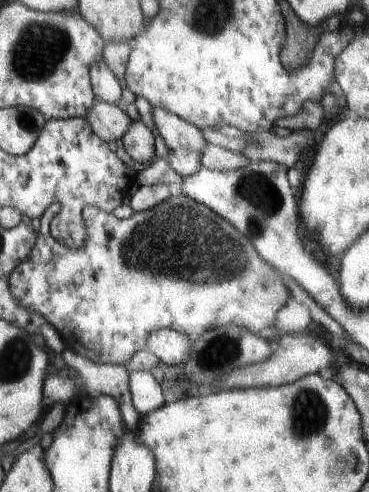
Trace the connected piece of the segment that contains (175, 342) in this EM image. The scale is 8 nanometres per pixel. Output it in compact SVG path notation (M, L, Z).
M170 328L159 329L147 337L147 347L159 361L168 365L182 365L189 357L192 339L181 331Z

